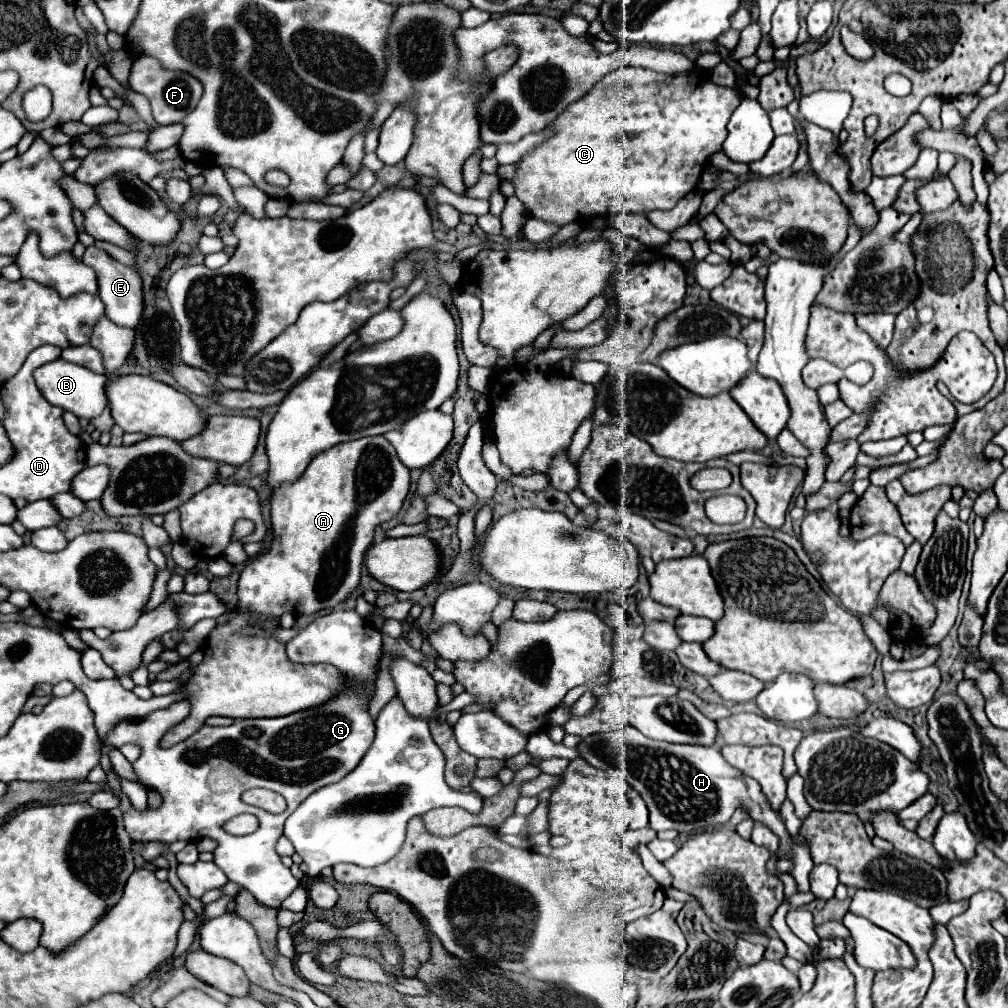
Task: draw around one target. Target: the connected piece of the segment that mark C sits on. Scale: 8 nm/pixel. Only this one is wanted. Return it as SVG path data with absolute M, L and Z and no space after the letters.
M617 68L597 82L581 100L569 104L565 114L549 126L553 134L515 164L517 174L511 180L515 196L533 218L557 226L589 216L671 210L697 186L709 156L721 150L729 116L739 102L741 94L737 90L719 86L705 74L693 70L661 74L647 68Z

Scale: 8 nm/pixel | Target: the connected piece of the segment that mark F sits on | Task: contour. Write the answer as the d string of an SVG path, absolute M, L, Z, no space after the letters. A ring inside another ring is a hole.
M139 56L133 62L129 84L135 92L147 96L157 124L181 122L189 112L193 112L199 98L203 96L203 86L195 76L189 76L189 72L169 72L161 68L159 60L153 60L153 56Z

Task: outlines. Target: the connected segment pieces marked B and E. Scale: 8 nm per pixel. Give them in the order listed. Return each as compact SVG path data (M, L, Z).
M55 360L55 362L49 362L49 364L43 364L41 368L35 370L35 382L41 390L41 394L47 398L49 404L53 406L59 406L67 412L73 412L77 418L97 418L103 408L107 406L107 396L105 396L105 382L107 382L107 376L101 376L101 374L95 374L83 366L77 366L77 364L69 364L67 360Z
M89 246L83 254L83 262L91 266L97 274L99 284L99 298L105 304L105 316L113 320L119 326L135 328L143 318L143 292L141 292L141 276L131 266L125 266L117 260L113 260L105 250Z

